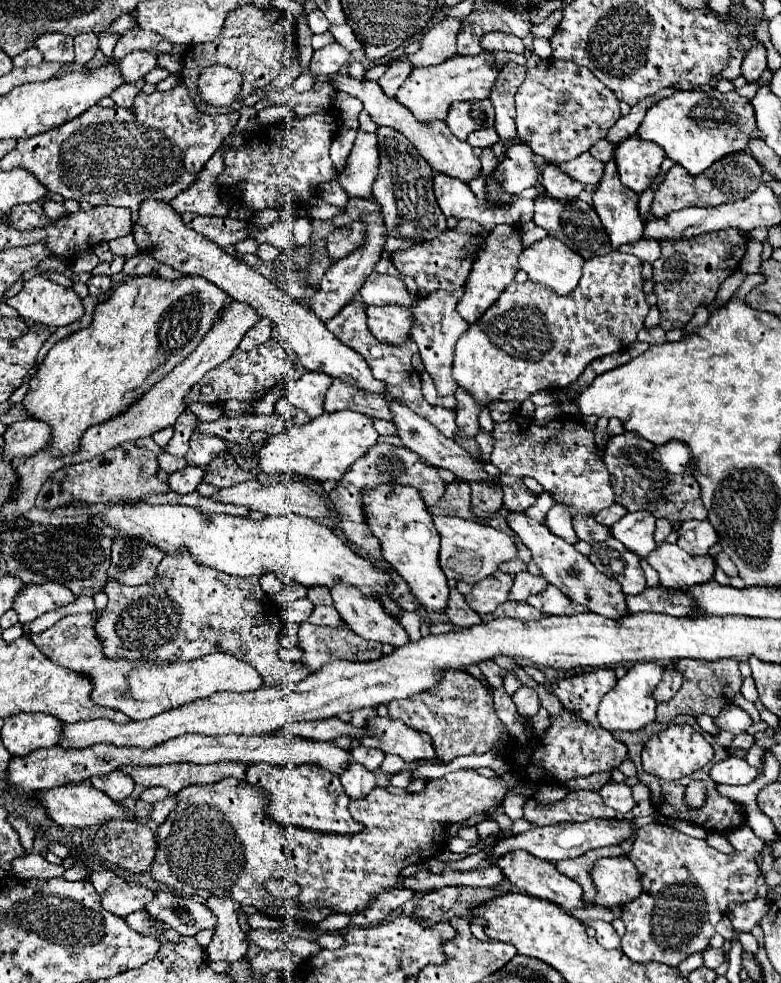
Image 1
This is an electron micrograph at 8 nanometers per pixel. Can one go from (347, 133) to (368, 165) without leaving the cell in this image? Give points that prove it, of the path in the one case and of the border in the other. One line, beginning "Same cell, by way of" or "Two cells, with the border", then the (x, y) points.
Two cells, with the border (339, 173), (344, 169), (344, 166), (346, 165), (346, 160), (348, 159), (350, 152), (352, 151), (356, 136), (360, 131)

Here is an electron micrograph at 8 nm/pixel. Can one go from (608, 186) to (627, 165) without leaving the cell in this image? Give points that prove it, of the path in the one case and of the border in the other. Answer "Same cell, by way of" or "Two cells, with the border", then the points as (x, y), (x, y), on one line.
Two cells, with the border (613, 157), (618, 167), (620, 182), (626, 188), (637, 192), (639, 195)

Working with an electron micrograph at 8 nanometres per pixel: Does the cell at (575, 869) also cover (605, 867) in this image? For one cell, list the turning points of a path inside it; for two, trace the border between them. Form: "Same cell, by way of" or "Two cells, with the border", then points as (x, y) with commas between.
Two cells, with the border (595, 903), (598, 889), (594, 886), (592, 880), (593, 865), (600, 858), (623, 855)

